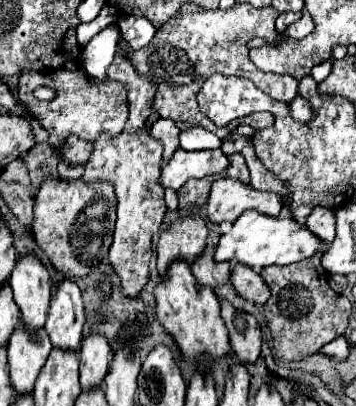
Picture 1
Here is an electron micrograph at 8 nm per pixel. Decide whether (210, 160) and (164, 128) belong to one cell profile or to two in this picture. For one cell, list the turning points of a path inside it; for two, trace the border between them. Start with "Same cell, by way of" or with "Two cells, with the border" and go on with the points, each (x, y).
Two cells, with the border (162, 168), (165, 165), (167, 165), (167, 163), (173, 158), (175, 151), (177, 151), (177, 149), (180, 148)

